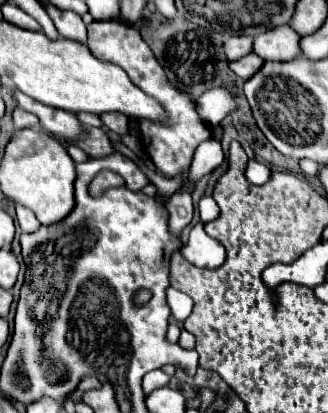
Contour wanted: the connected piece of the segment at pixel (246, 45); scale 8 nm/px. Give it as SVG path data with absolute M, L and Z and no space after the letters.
M231 37L225 41L223 49L229 61L237 61L239 57L251 53L251 45L253 45L253 37Z

